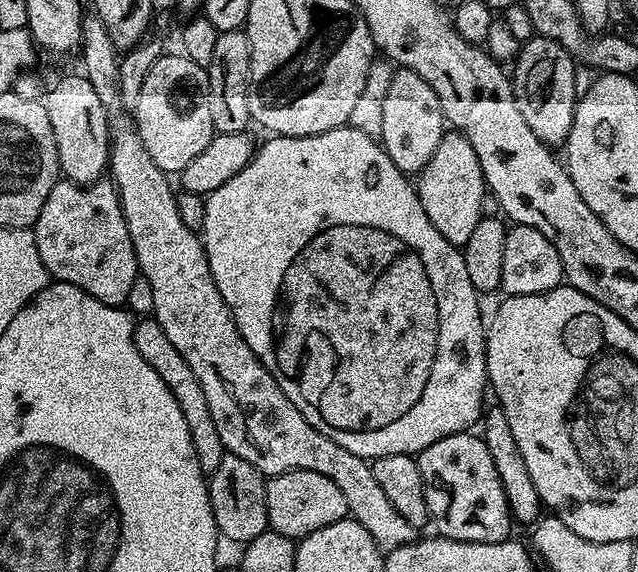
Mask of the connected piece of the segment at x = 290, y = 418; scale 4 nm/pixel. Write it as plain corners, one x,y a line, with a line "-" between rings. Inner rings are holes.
85,16
81,19
81,40
79,55
85,61
84,77
89,79
91,88
95,88
99,100
109,111
109,137
111,149
109,152
108,169
113,170
111,181
117,188
117,195
123,208
123,216
127,220
127,232
131,232
131,244
135,248
137,257
137,269
140,277
151,280
151,288
155,288
155,308
152,317
157,319
159,328
175,344
175,349
187,364
191,364
191,372
203,384
203,396
207,396
207,408
211,408
211,420
215,420
215,428
219,428
219,440
223,440
226,451
235,456
243,456
247,464
255,464
260,474
272,476
282,474
288,470
306,470
307,472
319,472
319,476
327,476
327,480
335,480
339,492
347,499
349,514
367,532
371,532
371,540
380,546
382,551
388,552
395,548
403,548
403,544
411,544
418,541
418,527
413,526
387,500
383,488
379,488
379,480
375,480
373,467
366,459
355,456
355,452
347,452
335,440
323,436
306,420
303,412
287,400
283,388
271,376
271,372
251,352
247,340
239,332
223,296
217,291
215,280
211,276
209,261
205,255
204,241
199,237
198,232
191,231
183,224
179,208
176,206
177,194
175,186
171,183
170,175
147,156
147,148
143,148
143,140
137,135
137,126
132,117
125,111
120,110
117,105
122,105
121,96
121,68
119,65
119,51
107,28
96,16

